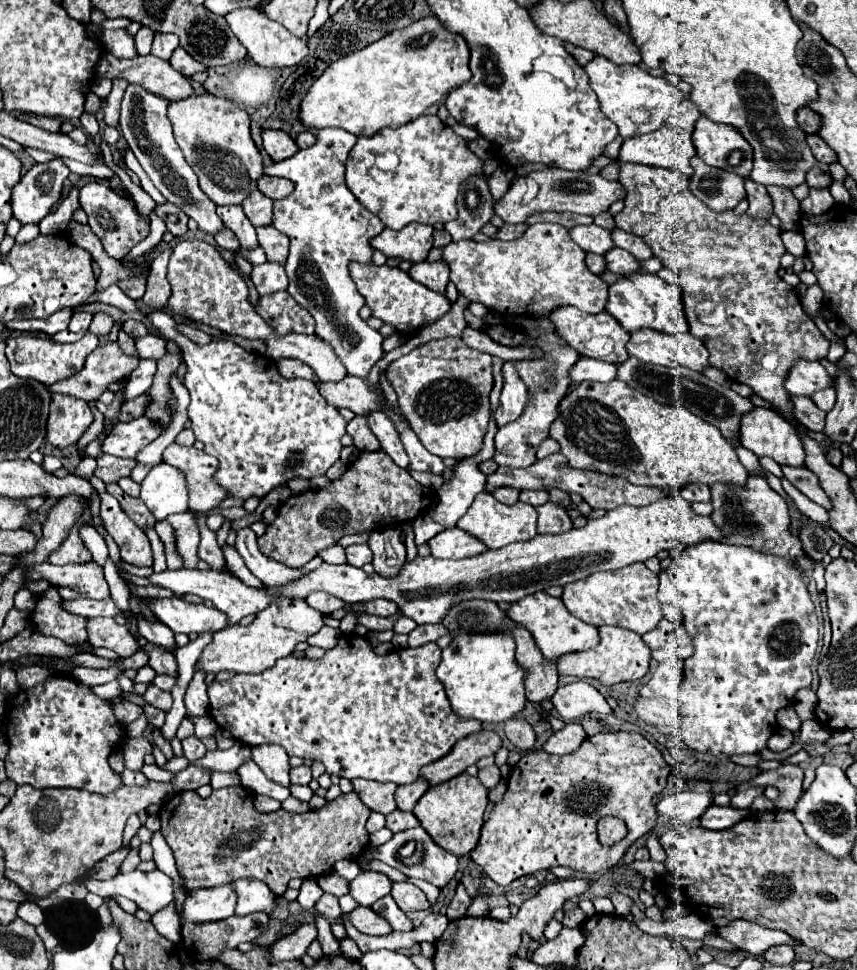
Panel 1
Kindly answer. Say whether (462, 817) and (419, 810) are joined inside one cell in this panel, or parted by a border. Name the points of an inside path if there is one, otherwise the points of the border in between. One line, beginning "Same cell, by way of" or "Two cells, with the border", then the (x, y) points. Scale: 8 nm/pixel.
Same cell, by way of (457, 810)

